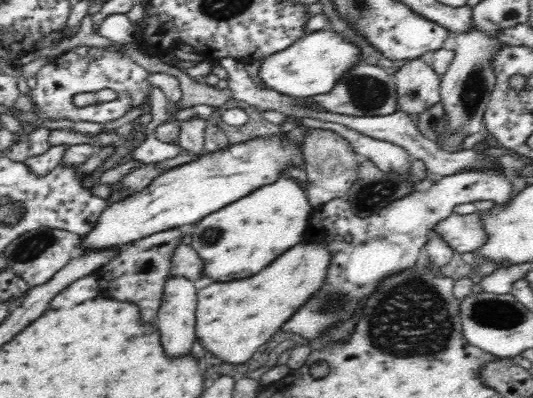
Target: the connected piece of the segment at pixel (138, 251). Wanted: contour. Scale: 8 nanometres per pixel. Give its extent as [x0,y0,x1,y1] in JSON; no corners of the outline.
[96,227,185,325]

